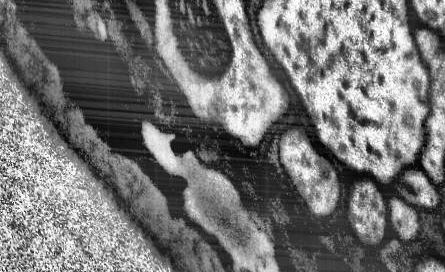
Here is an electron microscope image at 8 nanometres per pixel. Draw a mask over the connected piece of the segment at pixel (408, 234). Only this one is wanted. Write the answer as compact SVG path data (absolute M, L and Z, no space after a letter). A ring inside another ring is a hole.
M390 197L388 199L388 209L390 209L390 227L398 235L400 241L414 241L420 231L420 219L416 207L408 205L406 201L400 201L400 197Z

